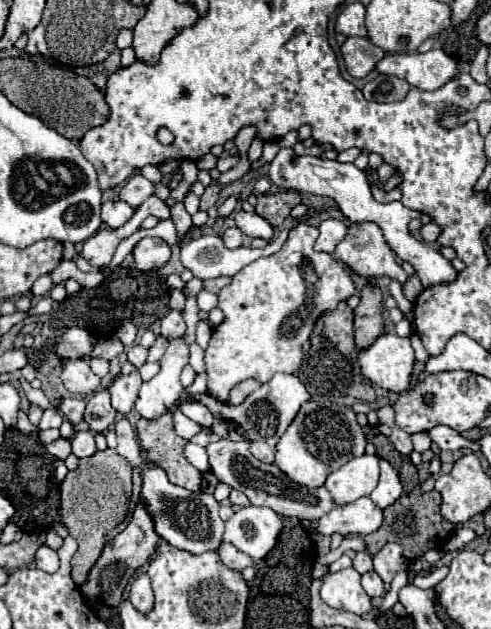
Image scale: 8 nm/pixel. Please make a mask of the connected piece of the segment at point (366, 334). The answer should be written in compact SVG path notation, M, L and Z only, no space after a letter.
M365 285L361 289L361 303L355 307L355 347L359 351L367 349L379 335L383 335L383 295L377 287Z

